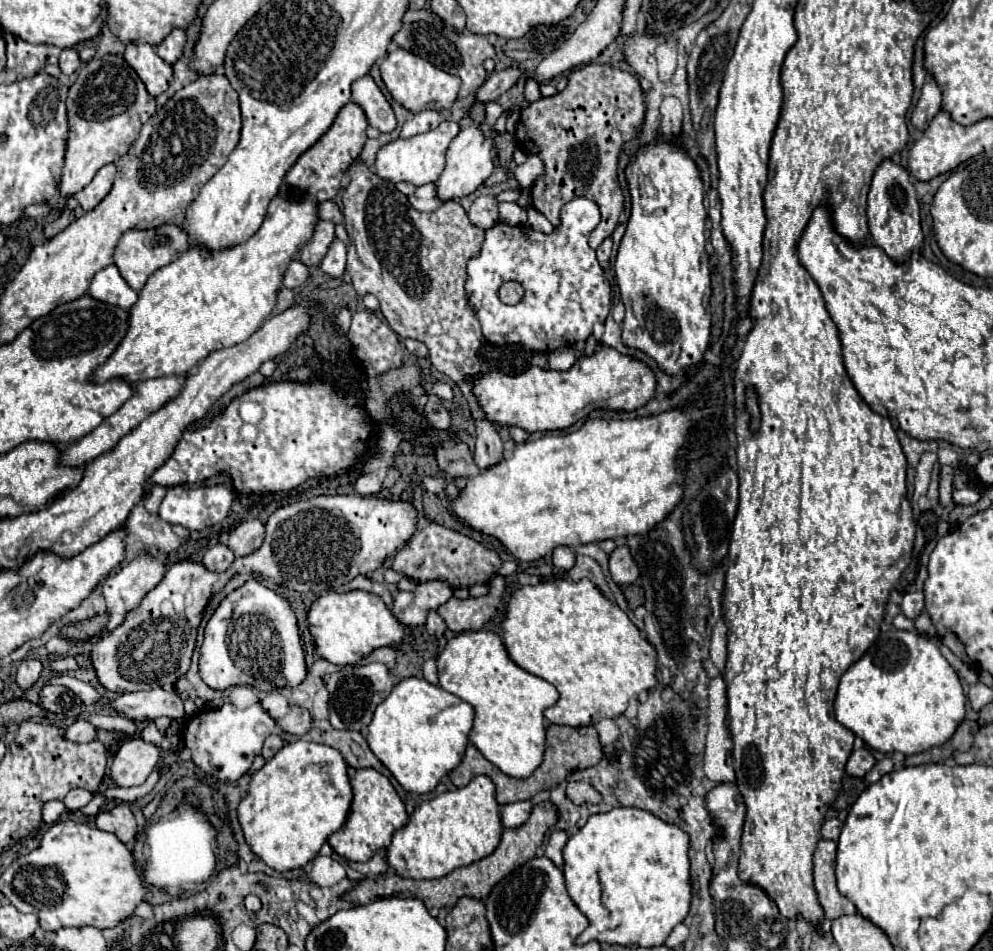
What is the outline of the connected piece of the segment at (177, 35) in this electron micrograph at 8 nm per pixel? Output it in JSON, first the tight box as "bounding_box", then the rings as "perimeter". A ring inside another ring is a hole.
{"bounding_box":[157,29,187,65],"perimeter":[[[175,29],[175,31],[171,31],[169,37],[157,47],[159,57],[161,57],[165,63],[169,63],[169,65],[177,63],[179,57],[183,55],[185,41],[187,41],[187,35],[185,35],[183,29]]]}

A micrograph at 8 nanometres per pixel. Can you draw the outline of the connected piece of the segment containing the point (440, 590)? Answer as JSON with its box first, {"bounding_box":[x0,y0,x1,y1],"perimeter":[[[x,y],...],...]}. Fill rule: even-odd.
{"bounding_box":[391,581,453,627],"perimeter":[[[445,581],[419,583],[415,591],[399,591],[391,613],[405,627],[419,627],[427,619],[427,611],[437,609],[453,595],[453,589]]]}

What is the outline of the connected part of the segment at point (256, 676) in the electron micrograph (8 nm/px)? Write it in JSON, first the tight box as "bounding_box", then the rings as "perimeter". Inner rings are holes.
{"bounding_box":[199,579,307,691],"perimeter":[[[255,579],[245,581],[223,601],[205,625],[199,657],[201,679],[219,691],[231,685],[251,685],[259,691],[299,685],[307,675],[307,667],[297,619],[289,603]],[[223,601],[227,601],[227,607]]]}

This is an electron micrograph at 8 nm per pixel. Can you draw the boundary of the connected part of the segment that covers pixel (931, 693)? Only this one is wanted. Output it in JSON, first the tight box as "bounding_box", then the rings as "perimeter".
{"bounding_box":[835,629,965,755],"perimeter":[[[891,629],[881,633],[867,653],[841,677],[835,697],[835,717],[875,751],[899,751],[903,755],[915,755],[951,739],[959,723],[965,719],[965,691],[961,687],[959,675],[941,655],[933,639],[923,637],[917,631]]]}

